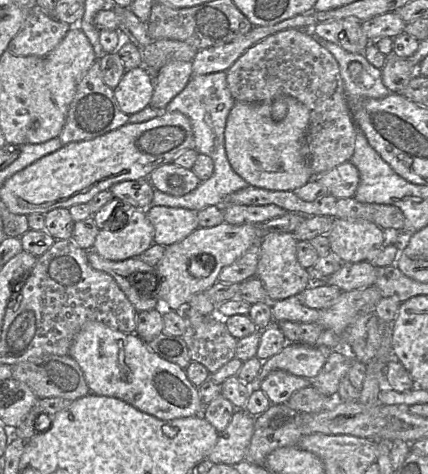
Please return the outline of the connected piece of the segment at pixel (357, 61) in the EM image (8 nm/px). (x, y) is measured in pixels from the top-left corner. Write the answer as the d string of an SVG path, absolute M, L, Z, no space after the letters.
M317 38L317 42L338 64L352 117L356 101L381 99L390 94L383 84L381 70L372 66L363 53L347 52L335 43L320 38Z

